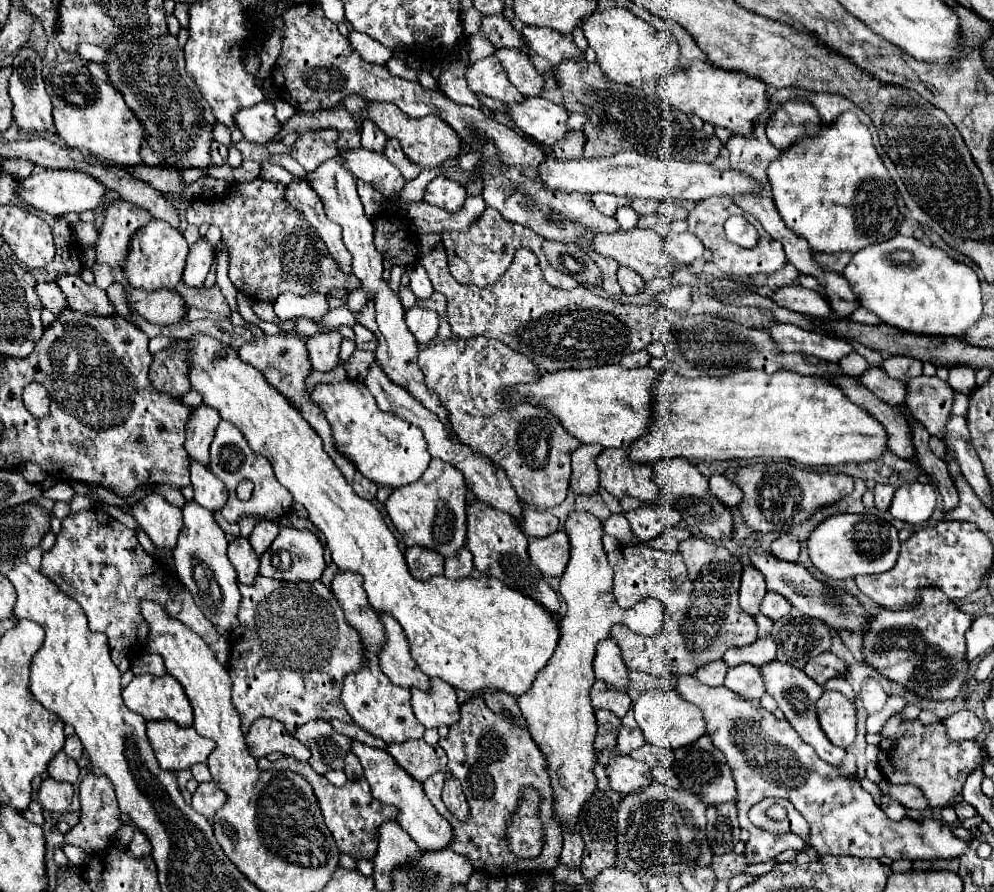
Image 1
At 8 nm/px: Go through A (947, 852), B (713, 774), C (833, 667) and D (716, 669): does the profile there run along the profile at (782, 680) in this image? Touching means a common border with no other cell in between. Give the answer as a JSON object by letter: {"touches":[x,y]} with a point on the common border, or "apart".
{"A":{"touches":[812,747]},"B":"apart","C":{"touches":[811,678]},"D":"apart"}

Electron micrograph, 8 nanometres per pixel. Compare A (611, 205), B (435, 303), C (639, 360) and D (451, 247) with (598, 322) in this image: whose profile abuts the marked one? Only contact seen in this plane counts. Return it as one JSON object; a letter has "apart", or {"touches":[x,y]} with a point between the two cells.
{"A":"apart","B":{"touches":[446,301]},"C":{"touches":[631,352]},"D":{"touches":[505,272]}}

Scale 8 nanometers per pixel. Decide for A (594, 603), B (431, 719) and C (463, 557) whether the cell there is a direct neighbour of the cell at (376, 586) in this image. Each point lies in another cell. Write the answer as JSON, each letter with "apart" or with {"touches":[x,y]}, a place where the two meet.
{"A":{"touches":[548,659]},"B":{"touches":[445,681]},"C":{"touches":[455,579]}}

